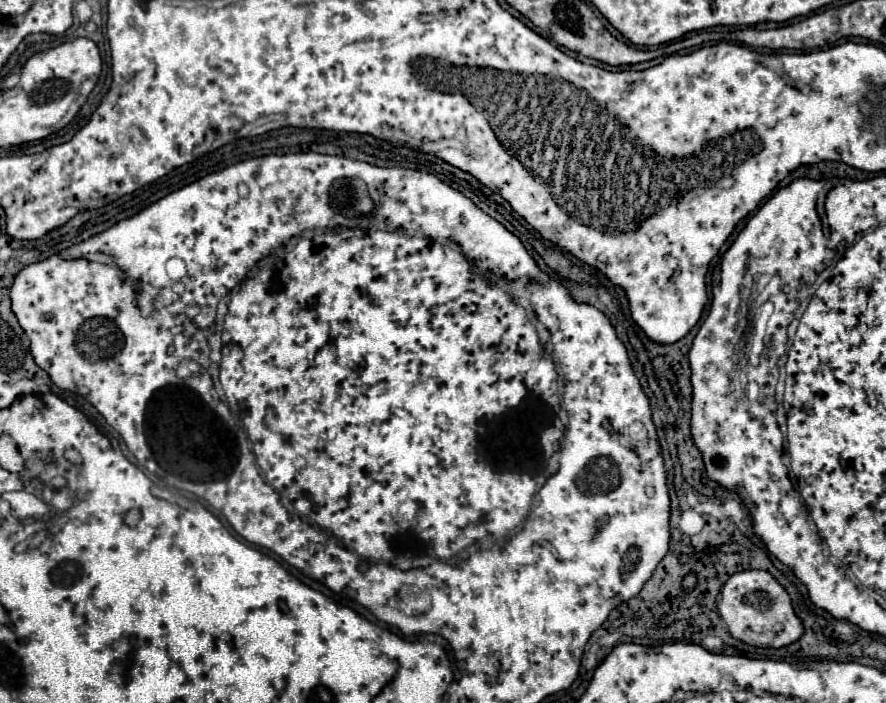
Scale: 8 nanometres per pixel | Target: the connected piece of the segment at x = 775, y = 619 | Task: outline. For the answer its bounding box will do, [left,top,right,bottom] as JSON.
[718,570,804,648]

